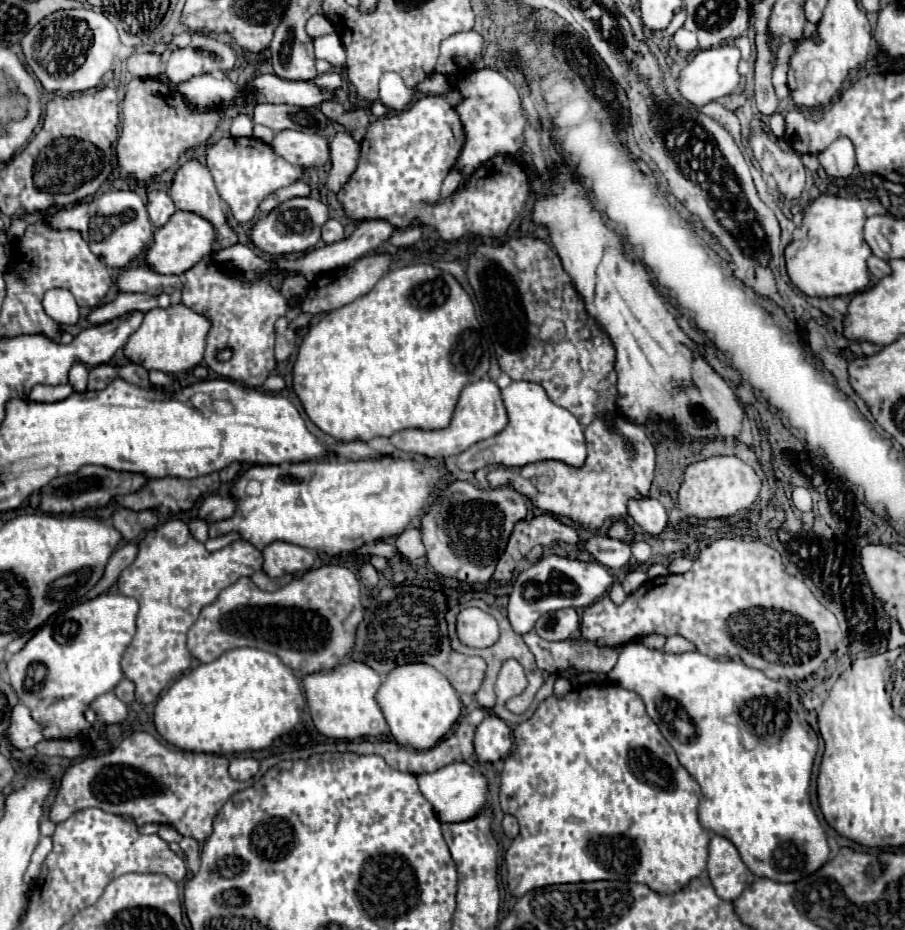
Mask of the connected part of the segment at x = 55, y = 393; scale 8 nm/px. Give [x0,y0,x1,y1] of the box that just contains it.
[30,384,72,402]

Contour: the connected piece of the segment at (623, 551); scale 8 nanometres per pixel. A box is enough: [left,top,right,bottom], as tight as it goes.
[586,536,632,568]

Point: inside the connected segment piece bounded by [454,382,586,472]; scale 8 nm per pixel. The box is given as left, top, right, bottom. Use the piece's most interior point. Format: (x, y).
(537, 429)

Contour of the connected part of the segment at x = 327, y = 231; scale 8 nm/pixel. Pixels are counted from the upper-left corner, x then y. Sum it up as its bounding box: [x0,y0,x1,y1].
[322,220,344,244]

